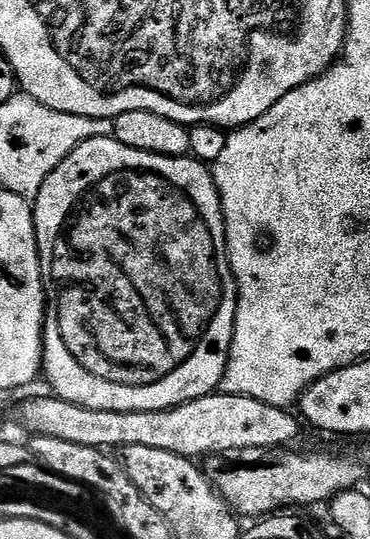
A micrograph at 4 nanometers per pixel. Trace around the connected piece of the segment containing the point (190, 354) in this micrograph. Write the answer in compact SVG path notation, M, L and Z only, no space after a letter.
M114 138L91 139L77 147L68 154L66 161L46 177L40 192L36 194L34 206L32 208L32 220L36 226L36 244L40 254L40 268L44 274L44 297L46 306L44 308L44 361L42 364L43 378L48 378L51 394L58 399L65 399L74 405L82 405L86 409L98 409L99 411L165 411L171 407L177 407L183 403L194 401L203 395L211 395L220 386L226 373L228 364L228 354L232 348L232 338L234 337L234 325L236 324L236 283L232 280L232 270L228 264L228 242L224 232L224 214L220 204L220 191L216 183L212 180L211 170L200 160L191 157L175 159L165 155L151 155L138 149L130 149L130 145L122 145Z

